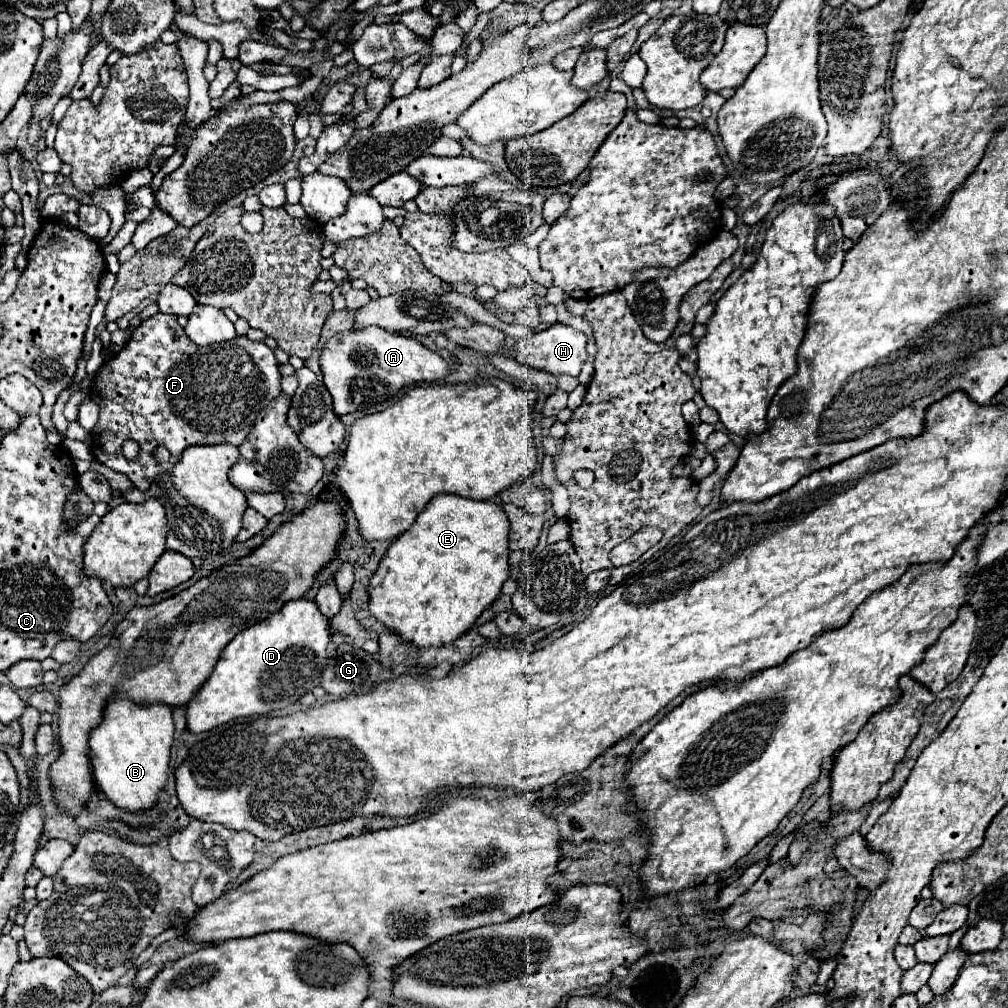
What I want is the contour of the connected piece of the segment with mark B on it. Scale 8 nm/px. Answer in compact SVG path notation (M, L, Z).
M116 694L106 702L102 722L90 730L90 764L98 788L122 810L140 812L156 804L158 792L168 780L170 746L174 736L172 708L168 704L142 706Z

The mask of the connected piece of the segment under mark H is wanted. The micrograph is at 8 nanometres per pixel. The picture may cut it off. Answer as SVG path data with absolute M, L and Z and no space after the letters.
M558 322L558 324L548 326L548 328L542 330L542 332L536 332L532 338L518 340L518 344L516 344L514 348L510 348L508 354L510 354L512 358L516 358L518 362L522 362L522 364L528 364L528 366L532 366L532 368L550 372L550 374L554 374L554 376L560 376L560 374L578 376L582 364L584 364L586 358L588 358L586 344L588 344L586 334L582 334L580 330L574 330L572 326L566 326L566 324L560 324L560 322Z

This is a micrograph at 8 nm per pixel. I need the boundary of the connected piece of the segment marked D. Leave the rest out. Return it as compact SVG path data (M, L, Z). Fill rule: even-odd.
M306 598L286 602L276 614L238 632L222 650L210 678L186 704L188 730L192 734L208 732L230 720L270 714L298 702L320 684L328 642L328 620L316 602Z

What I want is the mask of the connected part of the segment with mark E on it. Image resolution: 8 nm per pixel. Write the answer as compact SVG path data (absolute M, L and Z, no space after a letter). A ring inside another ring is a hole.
M438 494L434 496L426 508L420 512L420 516L416 518L416 522L402 534L398 536L392 546L386 552L386 558L382 558L374 578L370 580L370 612L374 614L376 620L380 620L384 626L388 626L392 632L396 632L402 640L406 642L414 642L420 648L438 648L444 644L454 642L456 638L460 638L468 628L472 628L472 624L480 618L480 614L492 606L492 602L498 598L502 584L508 580L510 576L510 564L508 564L508 532L510 532L510 520L506 518L504 510L500 504L488 502L488 500L470 500L464 496L456 496L456 494Z

